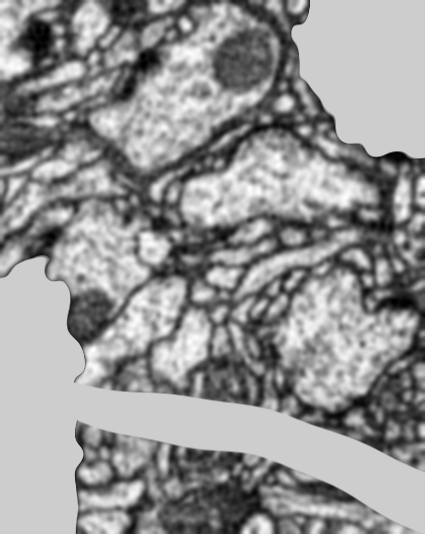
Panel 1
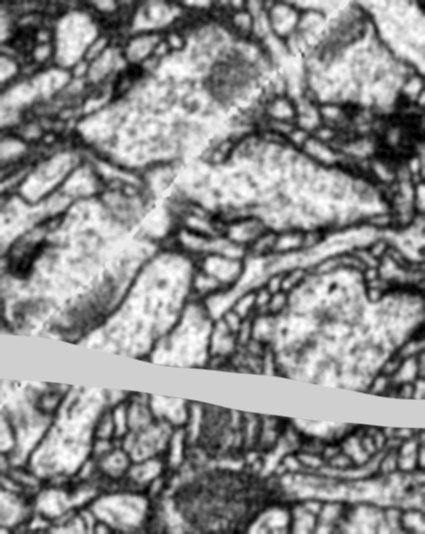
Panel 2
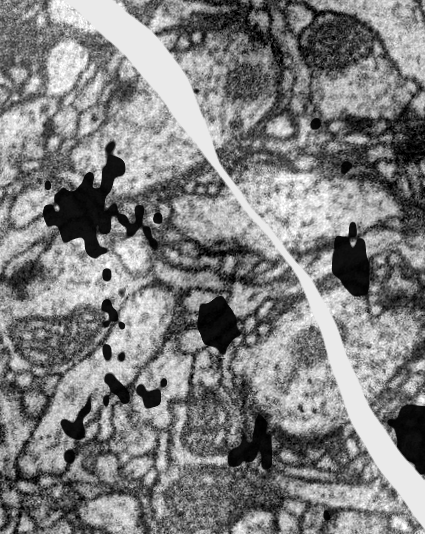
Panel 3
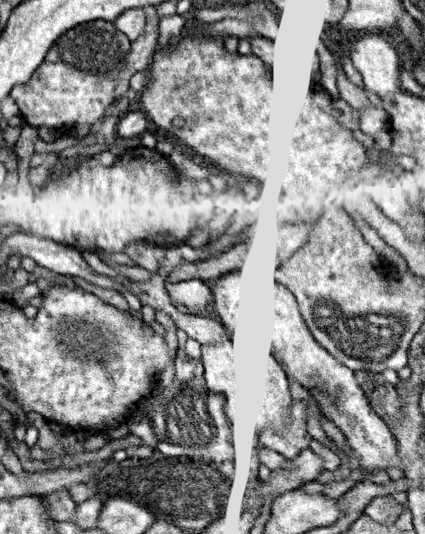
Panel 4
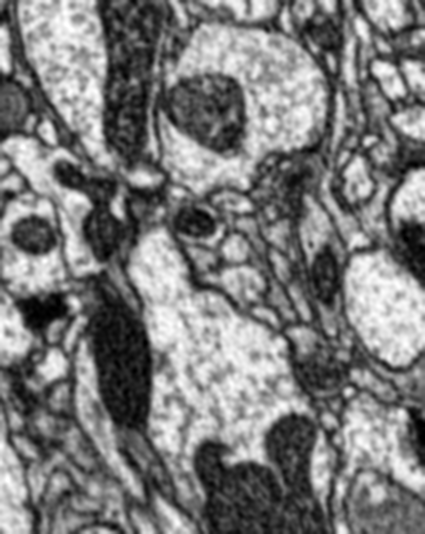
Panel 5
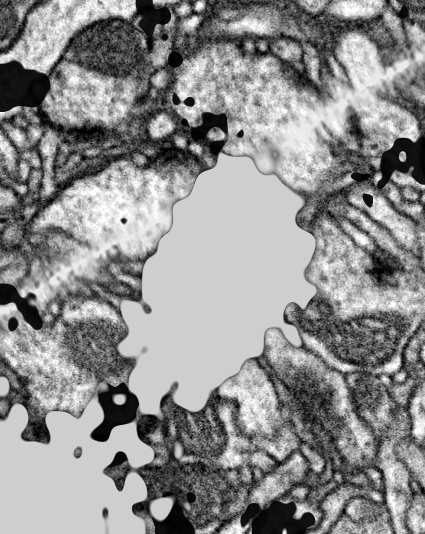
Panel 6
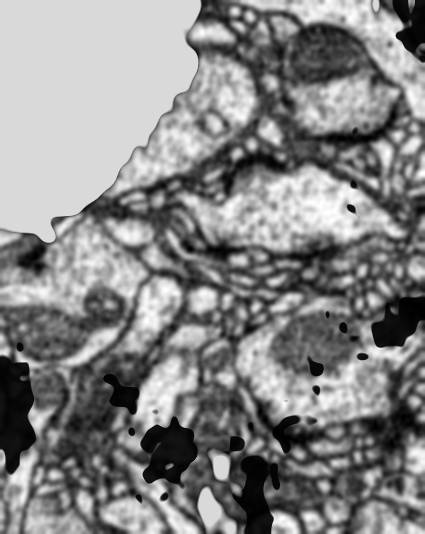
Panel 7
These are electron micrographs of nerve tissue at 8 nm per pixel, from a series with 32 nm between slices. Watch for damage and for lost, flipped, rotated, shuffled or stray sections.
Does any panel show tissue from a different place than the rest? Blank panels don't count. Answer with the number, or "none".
5

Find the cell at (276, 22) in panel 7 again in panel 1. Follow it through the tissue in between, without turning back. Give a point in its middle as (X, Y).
(298, 0)

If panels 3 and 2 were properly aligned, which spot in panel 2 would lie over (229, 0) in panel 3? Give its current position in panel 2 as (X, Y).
(211, 5)

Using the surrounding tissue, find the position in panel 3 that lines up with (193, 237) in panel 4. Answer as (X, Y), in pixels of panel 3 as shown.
(195, 247)

